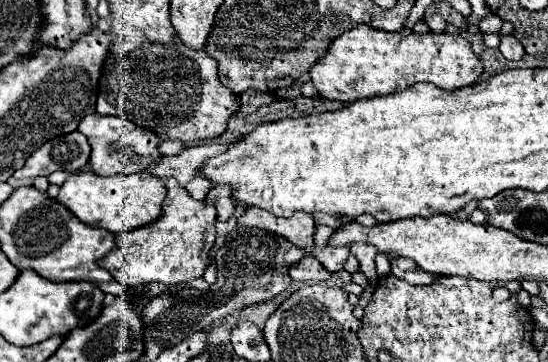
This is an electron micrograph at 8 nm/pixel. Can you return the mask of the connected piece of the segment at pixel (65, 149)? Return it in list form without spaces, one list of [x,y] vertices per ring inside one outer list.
[[[80,131],[58,135],[44,143],[36,153],[26,159],[24,167],[18,171],[26,171],[26,177],[48,175],[54,171],[76,171],[88,163],[90,145]]]

